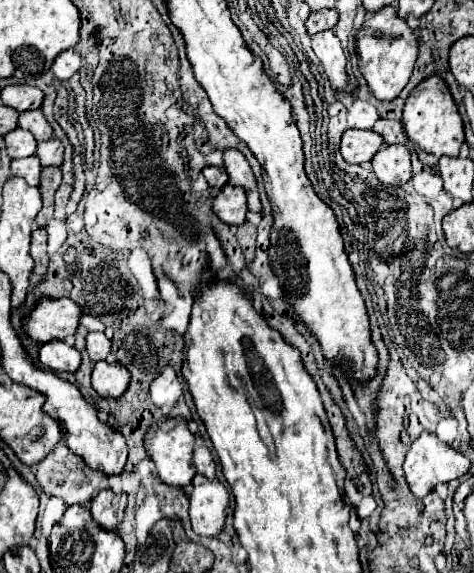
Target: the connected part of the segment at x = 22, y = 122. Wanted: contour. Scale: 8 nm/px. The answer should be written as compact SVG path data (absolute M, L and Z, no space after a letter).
M40 109L22 111L20 119L18 119L18 127L30 131L36 137L36 141L46 141L46 139L54 137L52 135L52 127L48 125L48 121L44 119L44 115L42 115Z

